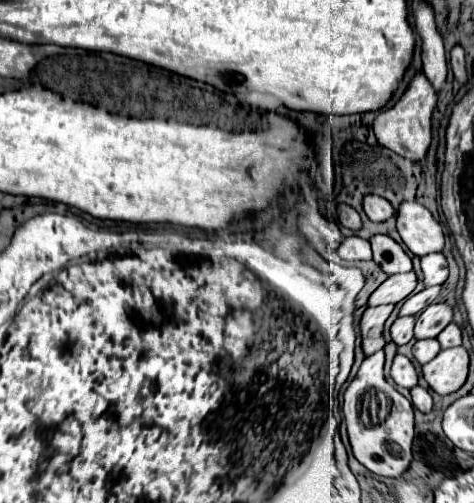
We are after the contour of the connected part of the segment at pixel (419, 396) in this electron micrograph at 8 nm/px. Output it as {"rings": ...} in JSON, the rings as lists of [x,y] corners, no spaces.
{"rings":[[[414,387],[412,391],[412,401],[414,401],[414,405],[422,411],[422,413],[430,413],[432,411],[432,397],[430,397],[430,393],[424,389],[424,387]]]}

